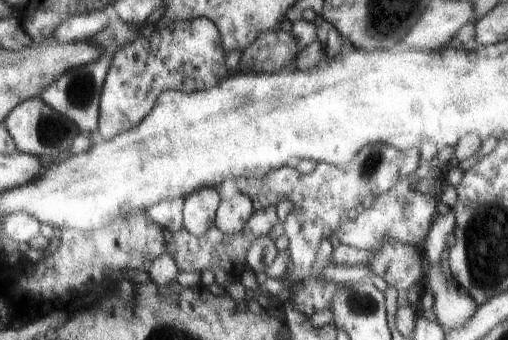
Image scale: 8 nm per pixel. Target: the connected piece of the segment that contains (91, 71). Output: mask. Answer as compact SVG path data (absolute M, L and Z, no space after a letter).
M102 51L94 62L69 70L60 76L58 82L46 86L39 98L50 106L56 113L62 114L67 120L72 121L78 132L85 136L98 134L98 107L102 86L106 80L106 74L110 70L113 57Z

